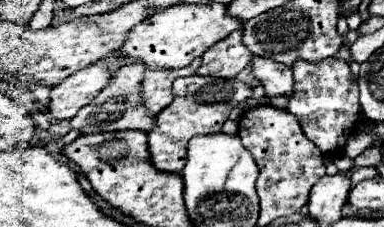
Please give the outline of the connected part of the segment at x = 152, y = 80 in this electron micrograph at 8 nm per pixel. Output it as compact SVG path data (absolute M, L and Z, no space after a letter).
M197 57L193 59L193 63L189 63L189 67L183 67L183 69L157 69L157 71L145 69L143 81L141 81L141 99L149 115L155 117L161 109L165 109L173 101L171 83L177 77L195 75L199 65L201 65L201 59Z

